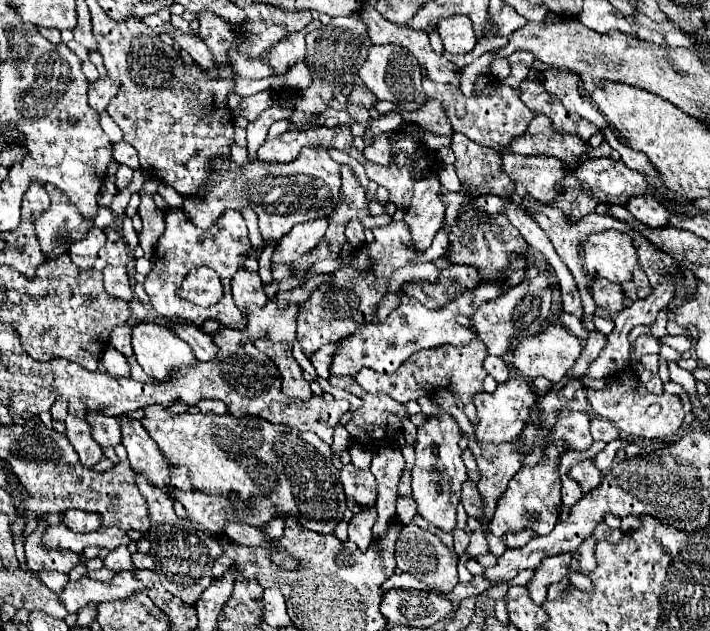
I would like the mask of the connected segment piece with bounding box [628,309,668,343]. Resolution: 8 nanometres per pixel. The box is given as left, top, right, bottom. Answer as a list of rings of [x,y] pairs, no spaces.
[[[664,309],[658,313],[658,317],[656,317],[656,321],[652,323],[652,327],[636,327],[636,329],[632,329],[632,333],[628,335],[628,339],[630,339],[630,343],[632,343],[636,337],[642,337],[642,335],[656,337],[658,341],[668,335],[668,331],[666,331],[666,321],[664,321]]]

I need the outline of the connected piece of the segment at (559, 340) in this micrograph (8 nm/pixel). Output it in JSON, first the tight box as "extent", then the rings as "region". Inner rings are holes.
{"extent":[512,325,582,383],"region":[[[548,325],[546,331],[542,331],[540,335],[514,341],[512,349],[514,349],[514,365],[516,369],[520,369],[522,375],[530,379],[546,377],[558,383],[568,375],[568,371],[576,363],[576,357],[582,355],[582,339],[568,333],[568,329],[564,329],[562,325]]]}

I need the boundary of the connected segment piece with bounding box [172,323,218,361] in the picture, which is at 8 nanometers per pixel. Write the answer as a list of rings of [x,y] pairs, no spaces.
[[[176,323],[172,331],[192,347],[192,351],[200,361],[212,361],[216,357],[218,349],[212,335],[204,333],[198,327],[192,327],[192,323]]]

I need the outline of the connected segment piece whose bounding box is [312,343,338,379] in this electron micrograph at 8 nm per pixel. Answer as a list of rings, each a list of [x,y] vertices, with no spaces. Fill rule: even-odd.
[[[338,343],[324,345],[320,351],[316,351],[316,353],[312,355],[312,363],[314,363],[314,367],[316,367],[316,373],[318,373],[320,377],[324,377],[324,379],[330,377],[330,373],[328,373],[328,365],[330,365],[332,351],[336,351],[336,345],[338,345]]]

